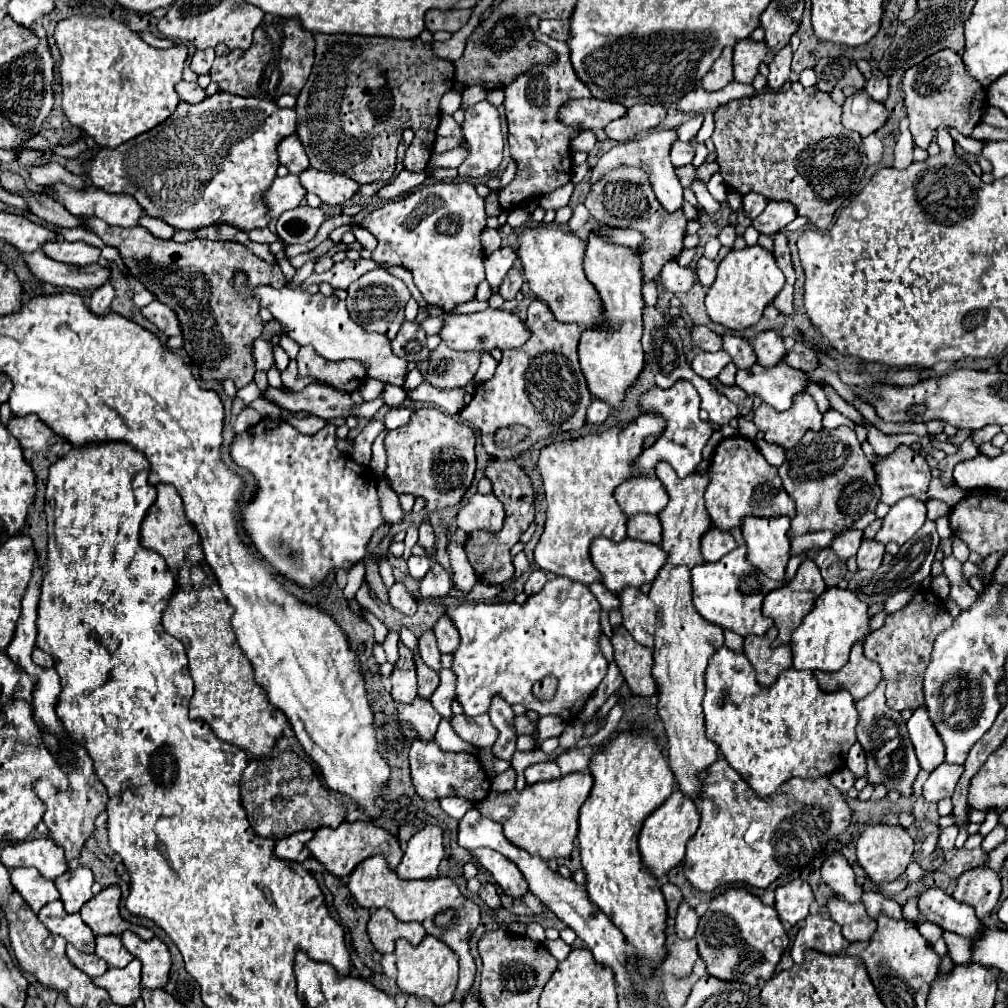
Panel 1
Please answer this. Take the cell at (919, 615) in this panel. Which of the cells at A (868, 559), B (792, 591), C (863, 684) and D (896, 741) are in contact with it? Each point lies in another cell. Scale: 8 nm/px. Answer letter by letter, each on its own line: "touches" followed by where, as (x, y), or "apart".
A: apart
B: apart
C: touches (873, 661)
D: touches (886, 698)

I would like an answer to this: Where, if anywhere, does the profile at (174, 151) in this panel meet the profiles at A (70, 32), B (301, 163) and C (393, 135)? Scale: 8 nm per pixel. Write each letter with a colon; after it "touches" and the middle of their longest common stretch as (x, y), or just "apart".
A: touches (141, 133)
B: touches (279, 144)
C: touches (296, 120)

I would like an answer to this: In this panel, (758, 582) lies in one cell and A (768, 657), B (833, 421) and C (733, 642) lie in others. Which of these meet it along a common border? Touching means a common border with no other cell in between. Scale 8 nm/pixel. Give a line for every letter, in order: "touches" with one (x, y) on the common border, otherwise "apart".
A: touches (759, 635)
B: apart
C: touches (734, 632)

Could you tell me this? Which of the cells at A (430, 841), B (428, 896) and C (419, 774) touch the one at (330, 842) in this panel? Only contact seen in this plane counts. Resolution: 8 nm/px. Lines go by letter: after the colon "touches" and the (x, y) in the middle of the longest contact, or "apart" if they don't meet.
A: touches (401, 858)
B: touches (370, 857)
C: apart

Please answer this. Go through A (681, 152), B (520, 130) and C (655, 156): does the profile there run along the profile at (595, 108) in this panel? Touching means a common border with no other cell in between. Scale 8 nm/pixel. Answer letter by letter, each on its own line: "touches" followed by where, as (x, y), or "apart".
A: apart
B: touches (566, 103)
C: apart

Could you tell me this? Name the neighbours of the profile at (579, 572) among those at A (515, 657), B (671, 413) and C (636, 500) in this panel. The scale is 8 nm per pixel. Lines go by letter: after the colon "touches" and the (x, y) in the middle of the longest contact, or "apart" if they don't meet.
A: touches (570, 579)
B: touches (660, 414)
C: touches (616, 499)

